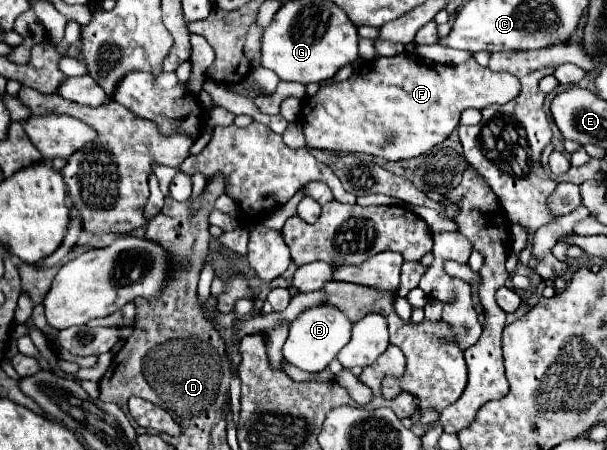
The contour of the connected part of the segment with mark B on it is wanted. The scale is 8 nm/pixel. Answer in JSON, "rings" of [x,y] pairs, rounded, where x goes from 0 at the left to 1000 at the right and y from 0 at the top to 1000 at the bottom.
{"rings":[[[542,673],[509,682],[479,718],[479,736],[476,736],[476,749],[473,749],[470,771],[466,771],[466,793],[479,811],[486,811],[499,824],[526,829],[575,762],[578,727],[582,727],[582,718],[565,700],[565,691],[558,691],[555,682],[545,682]]]}

